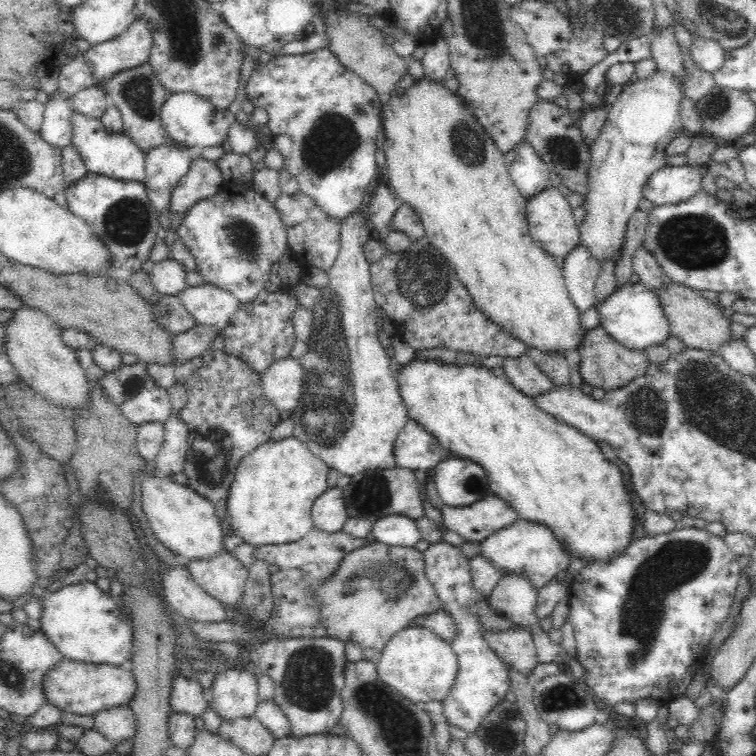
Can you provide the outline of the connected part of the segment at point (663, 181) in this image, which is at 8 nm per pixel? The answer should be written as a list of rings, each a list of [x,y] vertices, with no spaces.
[[[667,165],[650,176],[643,197],[650,201],[653,208],[689,202],[701,194],[701,181],[705,174],[703,166]]]

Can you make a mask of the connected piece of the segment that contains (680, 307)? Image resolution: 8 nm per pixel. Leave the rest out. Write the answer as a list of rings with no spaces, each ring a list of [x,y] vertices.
[[[669,280],[668,284],[657,294],[659,294],[664,313],[670,321],[671,333],[688,348],[697,348],[716,354],[720,353],[720,348],[724,344],[732,340],[731,323],[729,318],[723,314],[722,307],[702,298],[700,292]]]

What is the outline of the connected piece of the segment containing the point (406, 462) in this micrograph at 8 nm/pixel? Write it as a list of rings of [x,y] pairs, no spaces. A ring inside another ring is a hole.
[[[412,418],[398,434],[394,456],[396,466],[410,470],[431,470],[446,458],[438,440]]]

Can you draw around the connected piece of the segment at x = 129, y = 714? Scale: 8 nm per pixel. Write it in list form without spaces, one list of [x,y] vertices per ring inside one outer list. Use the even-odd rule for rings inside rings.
[[[131,707],[112,708],[93,715],[93,728],[112,743],[126,742],[136,734],[137,721]]]

